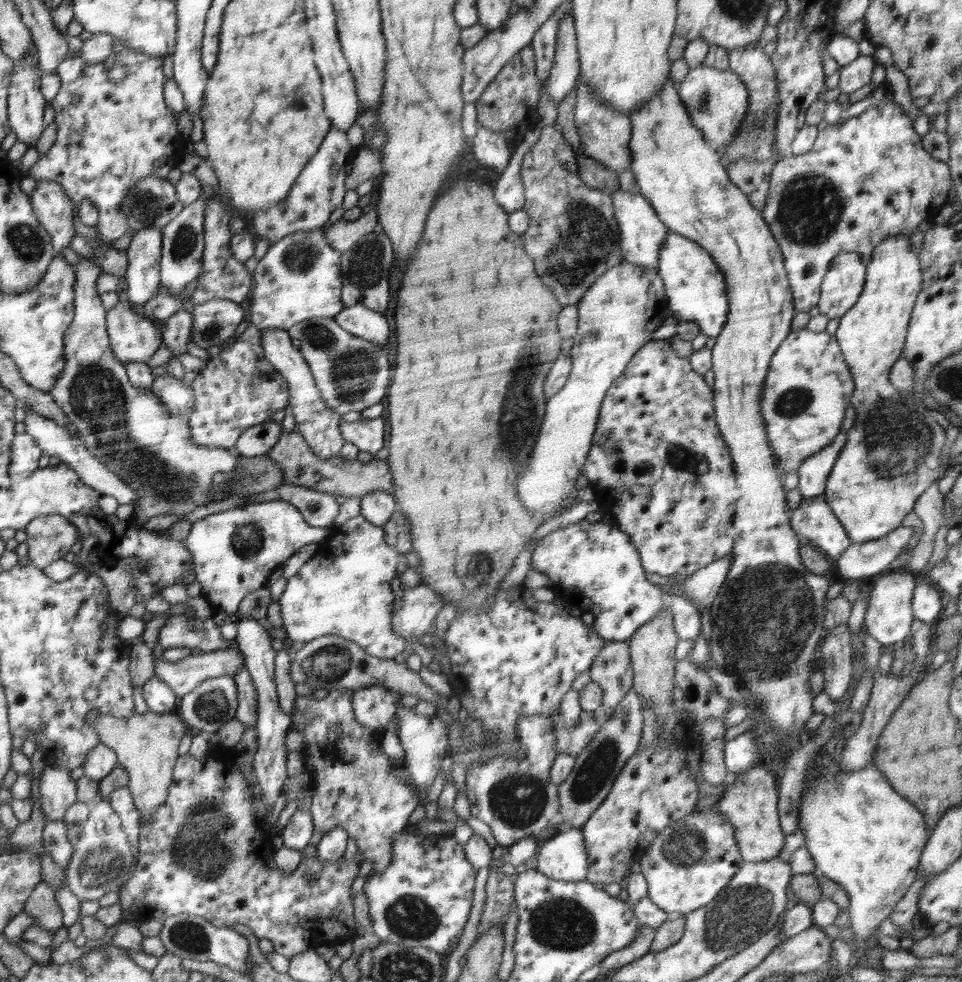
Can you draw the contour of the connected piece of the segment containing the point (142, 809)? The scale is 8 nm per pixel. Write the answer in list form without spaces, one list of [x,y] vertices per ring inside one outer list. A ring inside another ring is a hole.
[[[152,712],[135,714],[130,718],[117,718],[99,715],[94,724],[102,744],[108,746],[117,757],[129,777],[126,787],[132,794],[134,804],[139,810],[139,824],[145,825],[150,814],[162,806],[174,782],[174,762],[178,758],[178,744],[186,734],[186,726],[178,716],[171,712],[156,714]]]

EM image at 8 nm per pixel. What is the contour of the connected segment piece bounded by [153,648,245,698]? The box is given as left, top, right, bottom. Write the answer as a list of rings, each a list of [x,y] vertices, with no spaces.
[[[154,648],[155,676],[163,679],[175,694],[182,698],[184,694],[192,692],[207,678],[232,675],[238,669],[245,667],[245,656],[238,648],[215,650],[204,654],[190,655],[178,662],[168,662],[163,659],[162,650]]]

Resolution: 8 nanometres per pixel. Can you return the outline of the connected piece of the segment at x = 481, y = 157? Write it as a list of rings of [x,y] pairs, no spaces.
[[[480,126],[473,143],[472,154],[477,162],[502,173],[511,159],[505,138],[500,133]]]

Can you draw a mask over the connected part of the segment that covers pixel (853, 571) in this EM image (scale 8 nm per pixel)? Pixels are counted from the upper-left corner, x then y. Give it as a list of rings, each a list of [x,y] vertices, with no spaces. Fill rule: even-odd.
[[[900,525],[886,536],[874,540],[861,543],[851,541],[850,546],[836,560],[838,574],[843,581],[868,581],[879,577],[903,548],[913,542],[913,534],[912,527]]]

